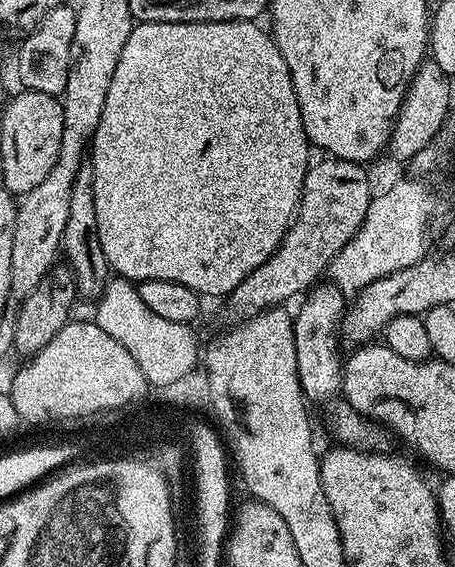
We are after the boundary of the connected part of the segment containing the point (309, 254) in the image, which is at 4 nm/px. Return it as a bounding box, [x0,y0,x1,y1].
[225,156,374,320]

